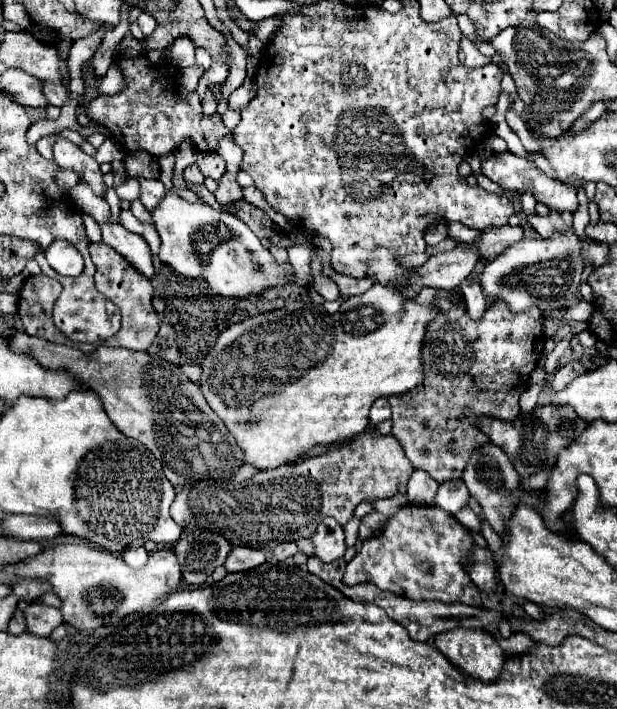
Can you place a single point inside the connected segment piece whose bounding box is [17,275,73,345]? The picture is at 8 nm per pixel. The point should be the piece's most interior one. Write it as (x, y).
(38, 295)

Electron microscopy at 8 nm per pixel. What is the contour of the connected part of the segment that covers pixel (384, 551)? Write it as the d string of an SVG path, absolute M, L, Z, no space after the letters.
M405 505L389 519L381 535L363 541L361 551L347 563L343 583L357 585L369 581L381 591L413 601L443 601L481 607L481 593L461 565L461 559L471 547L471 535L447 511L441 511L439 507Z

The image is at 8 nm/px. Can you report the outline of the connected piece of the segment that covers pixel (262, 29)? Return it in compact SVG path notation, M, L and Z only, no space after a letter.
M269 17L269 19L263 19L263 21L258 22L255 35L257 38L263 39L263 43L269 43L277 29L282 25L282 21L278 17Z

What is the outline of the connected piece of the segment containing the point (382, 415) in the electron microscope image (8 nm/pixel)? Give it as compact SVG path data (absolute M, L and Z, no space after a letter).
M381 397L371 405L371 423L377 425L377 423L387 421L387 419L391 419L391 405L385 397Z

